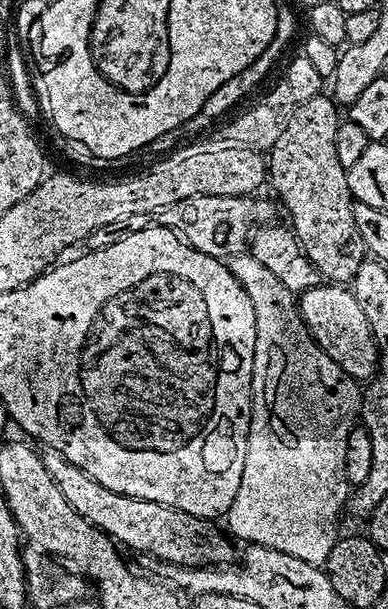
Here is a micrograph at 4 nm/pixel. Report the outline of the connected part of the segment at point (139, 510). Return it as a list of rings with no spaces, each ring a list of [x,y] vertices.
[[[44,449],[41,457],[46,472],[57,484],[61,496],[65,496],[69,508],[73,508],[77,516],[85,519],[90,526],[108,534],[120,547],[128,546],[139,554],[148,554],[159,562],[168,562],[174,568],[189,570],[222,568],[236,561],[236,543],[222,529],[219,531],[212,519],[193,516],[189,512],[181,512],[181,508],[169,508],[153,500],[141,500],[113,492],[113,488],[97,484],[89,472],[81,472],[77,464],[69,464],[69,460],[65,460],[65,456],[56,450]]]

